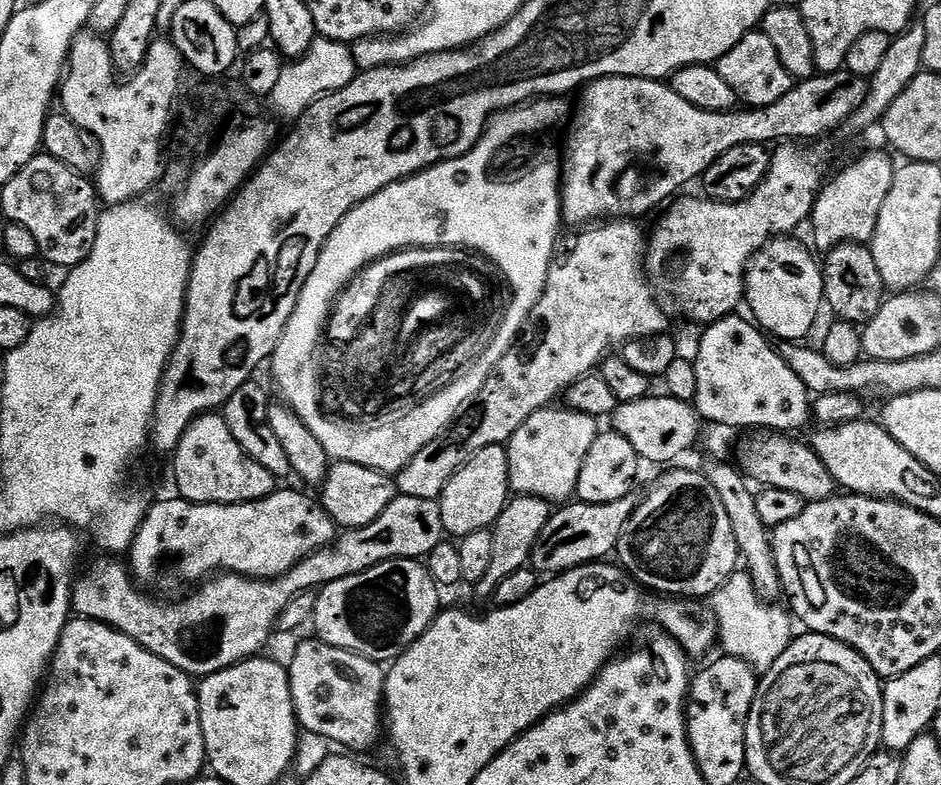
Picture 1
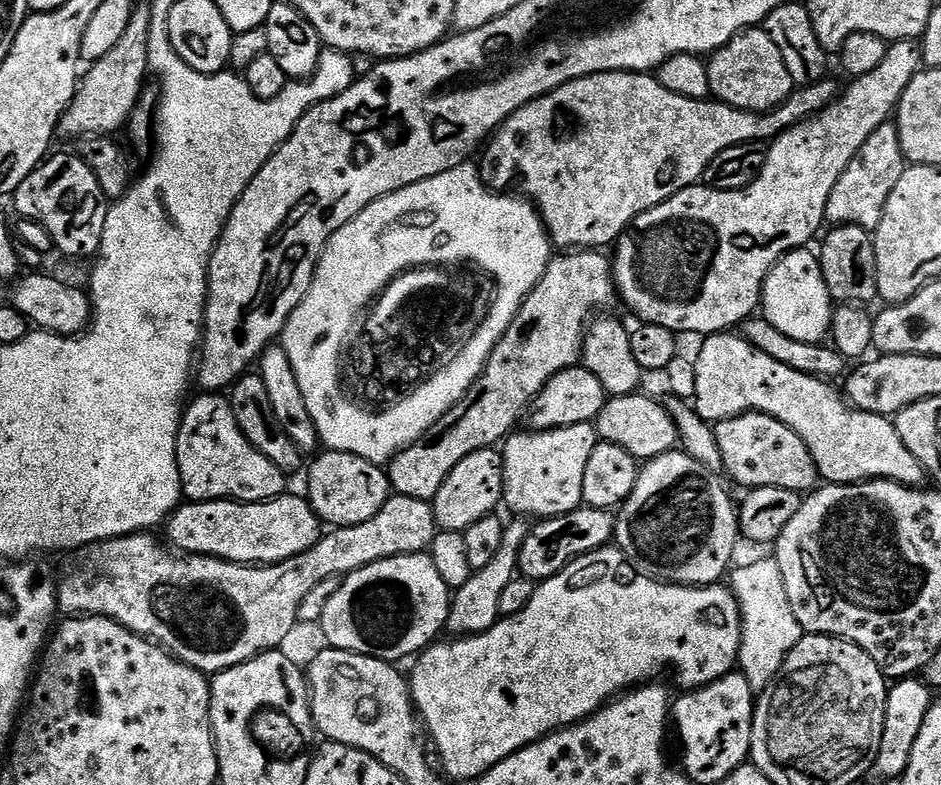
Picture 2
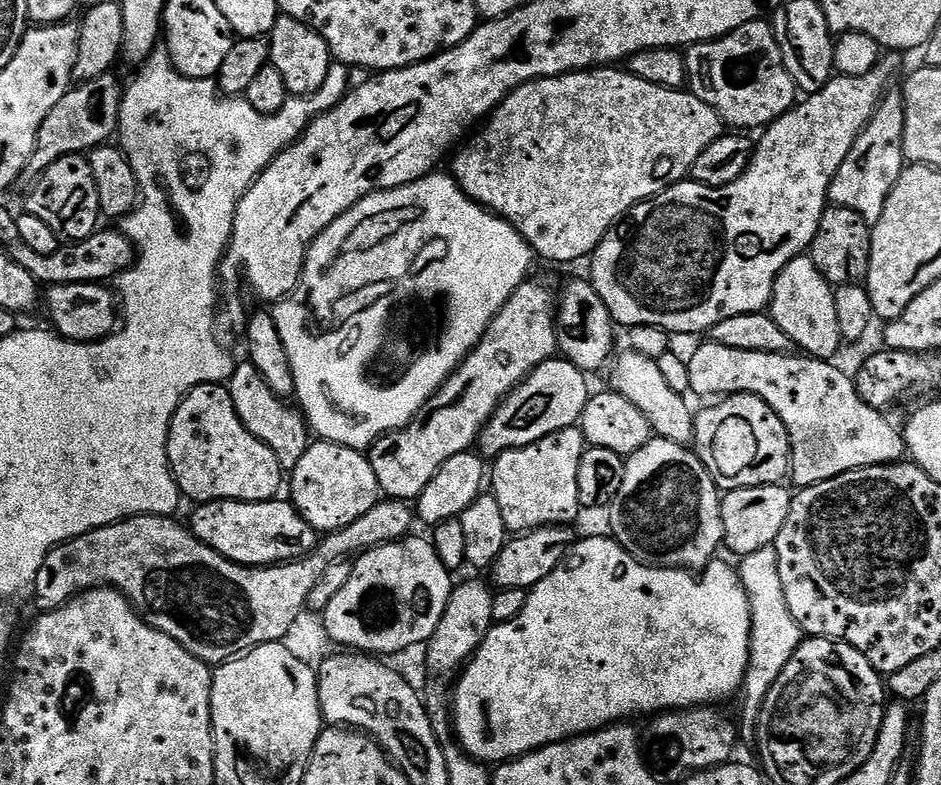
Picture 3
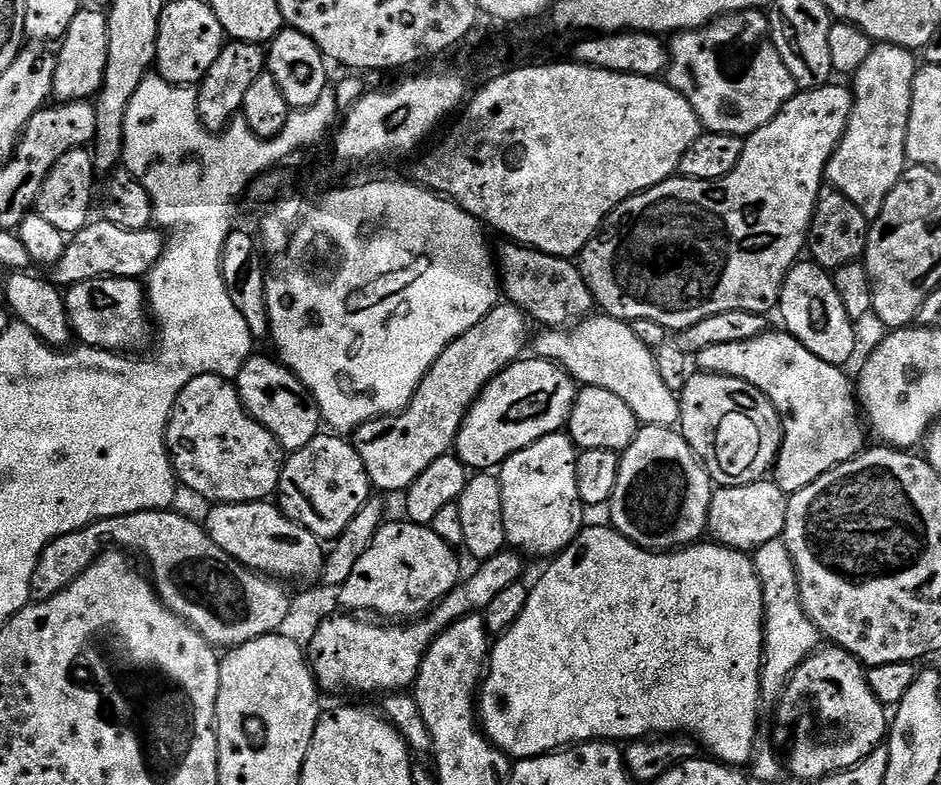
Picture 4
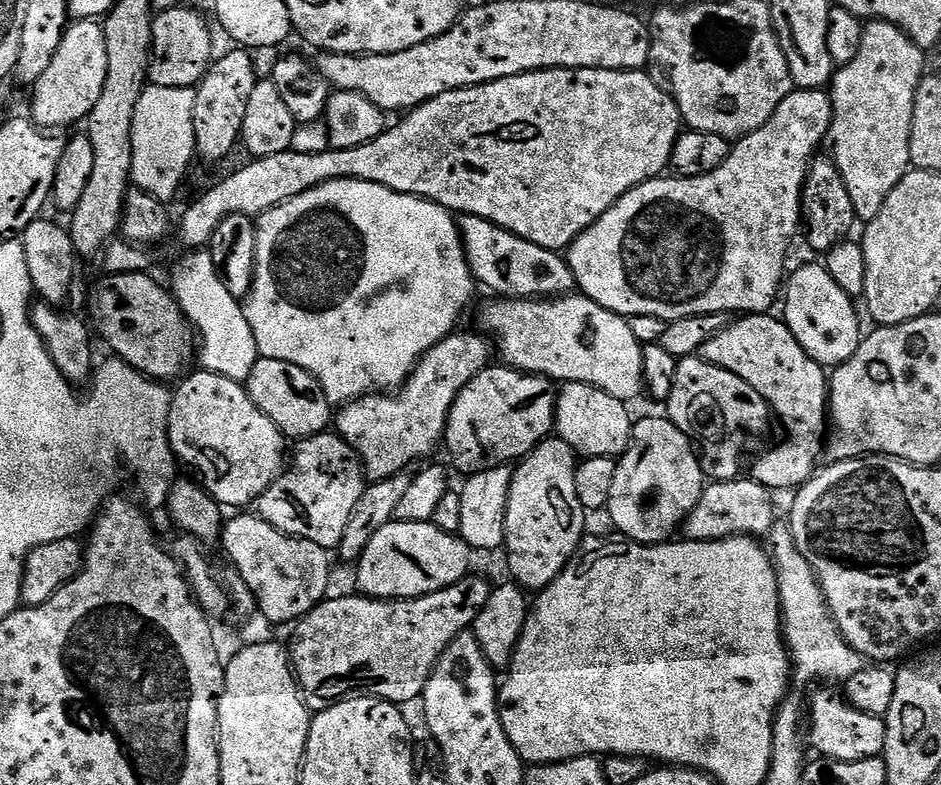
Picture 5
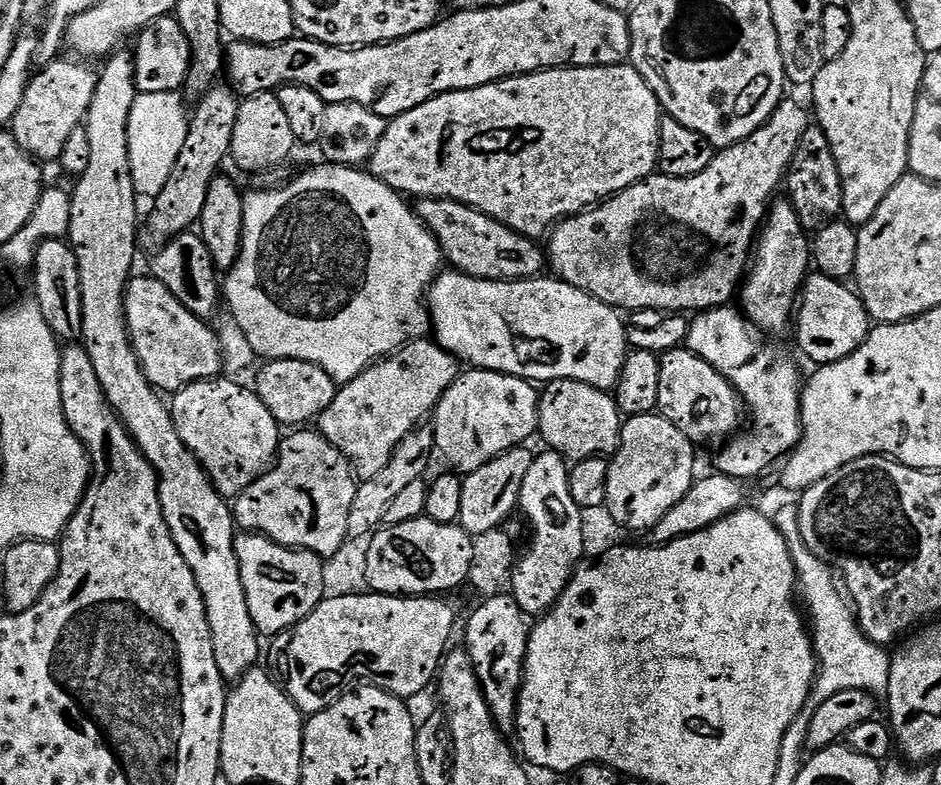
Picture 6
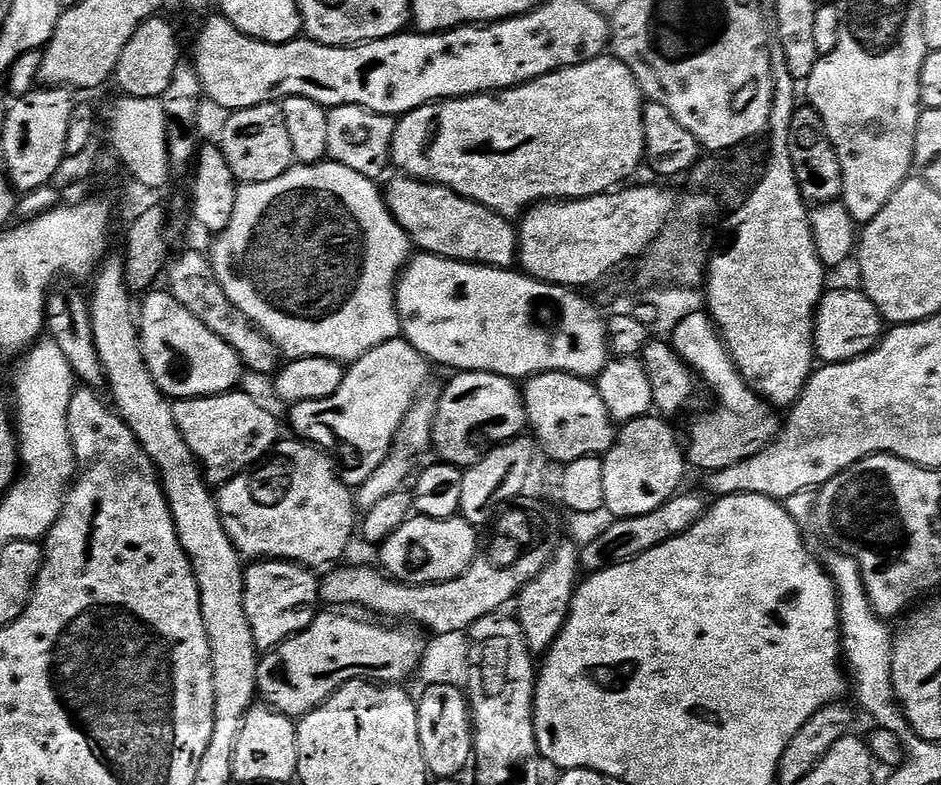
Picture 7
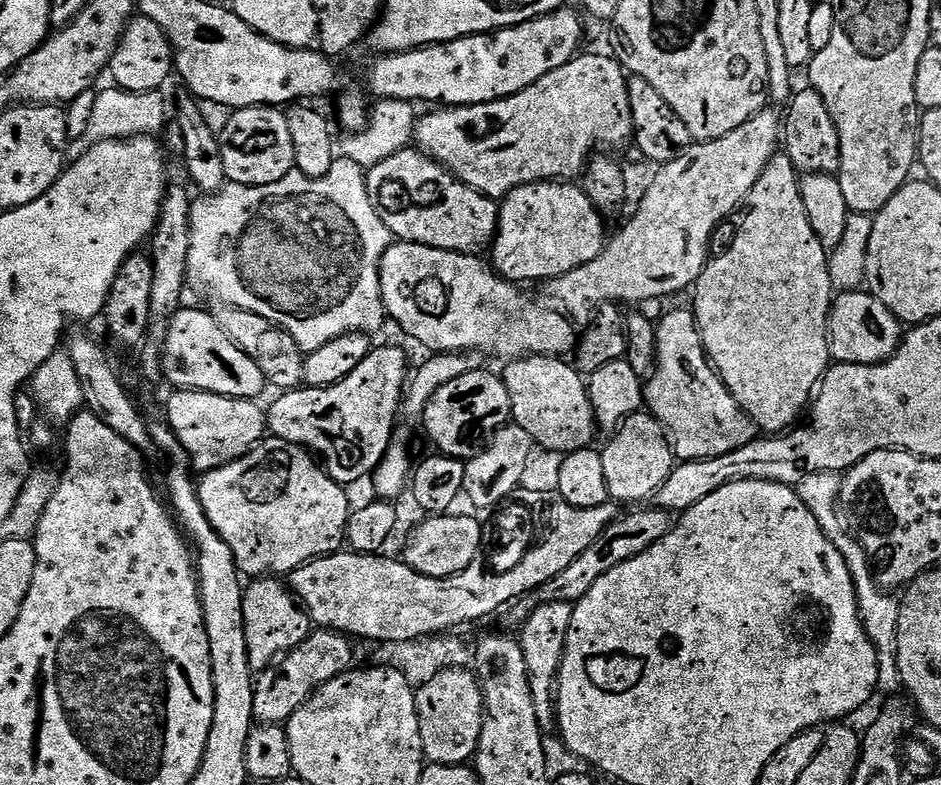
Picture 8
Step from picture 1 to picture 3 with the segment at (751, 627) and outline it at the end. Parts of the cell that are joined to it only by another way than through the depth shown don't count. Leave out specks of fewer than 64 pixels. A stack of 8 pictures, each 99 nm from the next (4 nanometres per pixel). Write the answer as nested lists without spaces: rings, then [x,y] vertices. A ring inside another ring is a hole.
[[[775,547],[754,550],[739,561],[740,580],[744,583],[752,607],[752,633],[750,634],[750,658],[744,675],[744,717],[738,720],[738,736],[741,741],[755,745],[758,740],[760,708],[770,694],[770,686],[778,682],[778,674],[786,670],[786,662],[794,658],[802,639],[802,633],[790,606],[786,606],[786,590],[782,590],[782,574],[779,570]]]

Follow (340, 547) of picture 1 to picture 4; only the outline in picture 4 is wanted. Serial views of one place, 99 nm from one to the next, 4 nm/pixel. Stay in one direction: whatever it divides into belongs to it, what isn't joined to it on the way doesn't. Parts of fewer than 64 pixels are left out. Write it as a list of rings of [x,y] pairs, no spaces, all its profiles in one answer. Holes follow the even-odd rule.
[[[176,511],[135,512],[115,516],[109,520],[96,520],[80,532],[62,534],[57,540],[50,541],[42,550],[38,566],[34,570],[33,597],[37,601],[54,598],[59,592],[69,588],[94,561],[99,560],[105,552],[115,546],[129,553],[137,552],[148,563],[147,571],[161,602],[173,614],[182,617],[195,632],[202,634],[202,638],[206,638],[208,643],[217,649],[231,650],[236,645],[245,644],[259,636],[279,633],[293,602],[293,597],[284,589],[287,587],[275,579],[253,572],[244,564],[239,564],[234,557],[226,554],[226,550],[222,550],[208,537],[208,529],[203,523],[195,524],[190,517]]]

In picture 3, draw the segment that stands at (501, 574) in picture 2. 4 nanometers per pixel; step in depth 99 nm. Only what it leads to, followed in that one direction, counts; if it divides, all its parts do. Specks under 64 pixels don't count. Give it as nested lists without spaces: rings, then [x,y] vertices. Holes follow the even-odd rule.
[[[487,579],[484,580],[464,580],[461,584],[459,581],[453,587],[446,610],[442,610],[442,622],[438,622],[426,645],[430,675],[451,681],[487,638],[494,623],[494,588]]]

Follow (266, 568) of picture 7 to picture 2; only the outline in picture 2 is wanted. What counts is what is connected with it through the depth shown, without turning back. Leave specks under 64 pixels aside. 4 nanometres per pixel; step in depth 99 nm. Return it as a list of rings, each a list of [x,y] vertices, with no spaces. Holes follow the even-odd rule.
[[[291,494],[277,496],[274,500],[262,500],[259,504],[241,504],[238,500],[184,502],[168,517],[167,528],[169,540],[167,543],[181,553],[216,556],[220,560],[232,560],[235,564],[253,566],[267,566],[282,562],[286,558],[294,558],[302,554],[302,550],[310,550],[310,546],[314,546],[314,542],[318,542],[322,535],[322,521],[311,504],[303,495],[291,496]]]

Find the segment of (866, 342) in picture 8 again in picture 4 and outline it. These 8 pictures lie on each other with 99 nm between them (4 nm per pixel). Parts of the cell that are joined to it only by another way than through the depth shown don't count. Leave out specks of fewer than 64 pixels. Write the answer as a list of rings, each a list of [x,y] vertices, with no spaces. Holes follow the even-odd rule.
[[[797,262],[788,271],[784,280],[784,288],[780,292],[778,313],[784,319],[783,327],[810,354],[822,358],[822,362],[830,362],[837,366],[847,365],[847,360],[856,352],[856,332],[853,320],[846,314],[846,306],[842,306],[842,298],[834,286],[831,275],[819,264]]]

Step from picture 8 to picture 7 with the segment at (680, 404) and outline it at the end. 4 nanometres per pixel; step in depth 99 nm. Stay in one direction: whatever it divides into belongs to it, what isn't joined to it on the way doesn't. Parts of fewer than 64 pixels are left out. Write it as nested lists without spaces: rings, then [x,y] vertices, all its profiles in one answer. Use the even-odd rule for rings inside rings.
[[[707,311],[683,318],[670,335],[672,349],[692,368],[701,381],[712,387],[720,412],[704,412],[692,420],[686,436],[686,460],[689,465],[701,468],[704,474],[724,470],[758,454],[772,443],[782,427],[777,409],[761,398],[755,387],[749,386],[732,361],[720,330]]]

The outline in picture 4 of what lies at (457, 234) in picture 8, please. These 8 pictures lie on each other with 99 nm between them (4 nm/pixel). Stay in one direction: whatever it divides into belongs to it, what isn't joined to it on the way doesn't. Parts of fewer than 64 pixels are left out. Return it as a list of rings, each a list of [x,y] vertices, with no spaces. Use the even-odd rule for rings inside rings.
[[[504,242],[494,259],[502,292],[511,303],[516,304],[533,321],[548,330],[564,330],[573,324],[588,319],[594,312],[592,291],[586,286],[579,267],[571,259],[551,256],[528,248],[524,244]]]

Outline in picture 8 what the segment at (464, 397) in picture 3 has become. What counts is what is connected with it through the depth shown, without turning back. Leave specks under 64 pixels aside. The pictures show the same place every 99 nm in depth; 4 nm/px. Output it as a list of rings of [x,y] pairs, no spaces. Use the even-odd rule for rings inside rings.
[[[373,347],[367,358],[358,366],[358,370],[354,370],[337,384],[332,384],[328,388],[301,386],[277,395],[280,397],[266,408],[267,431],[275,439],[308,449],[322,461],[322,467],[331,480],[351,486],[358,483],[363,476],[371,477],[382,462],[386,450],[391,446],[398,427],[396,415],[401,415],[402,401],[409,379],[410,367],[408,368],[408,360],[404,357],[402,349]]]

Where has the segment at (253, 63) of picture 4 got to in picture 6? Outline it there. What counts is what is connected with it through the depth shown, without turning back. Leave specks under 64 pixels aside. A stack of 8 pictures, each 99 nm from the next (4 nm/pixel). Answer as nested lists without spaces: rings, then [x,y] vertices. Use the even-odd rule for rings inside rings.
[[[224,82],[217,83],[201,100],[195,101],[190,112],[188,133],[178,153],[173,173],[166,186],[162,186],[160,193],[151,201],[152,213],[148,216],[148,224],[154,235],[171,238],[199,225],[202,206],[206,206],[206,194],[210,194],[210,182],[221,175],[223,168],[220,167],[224,159],[229,159],[232,151],[234,126],[238,122],[241,103],[236,89]]]

